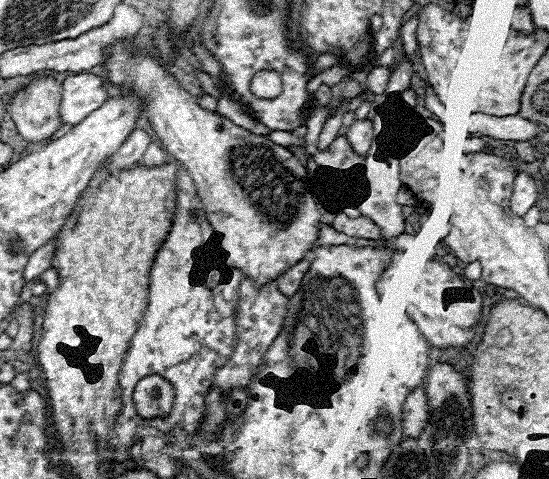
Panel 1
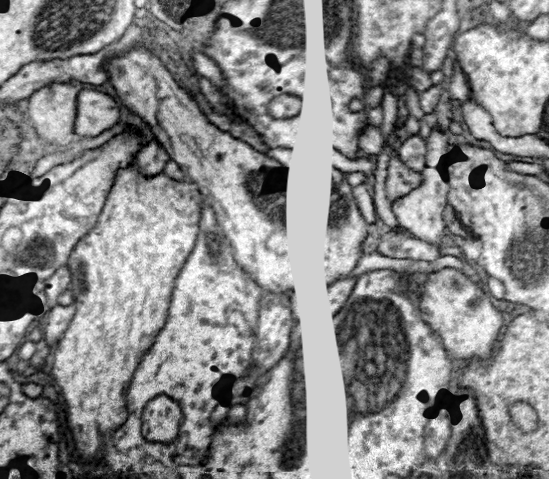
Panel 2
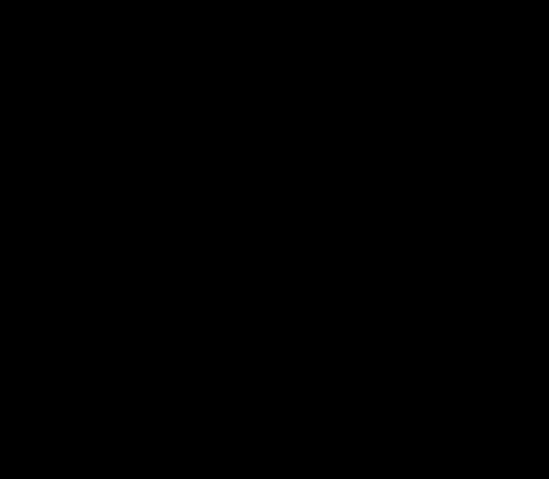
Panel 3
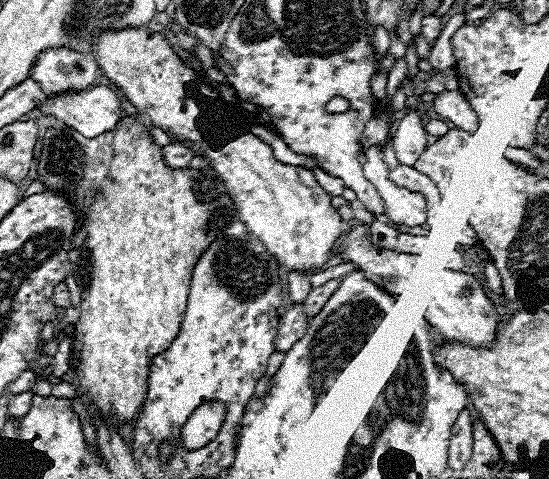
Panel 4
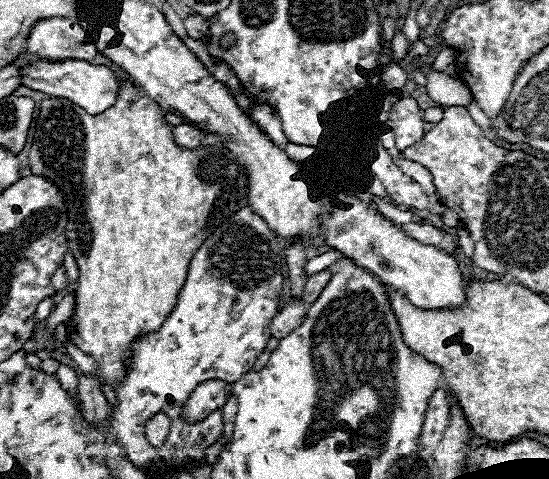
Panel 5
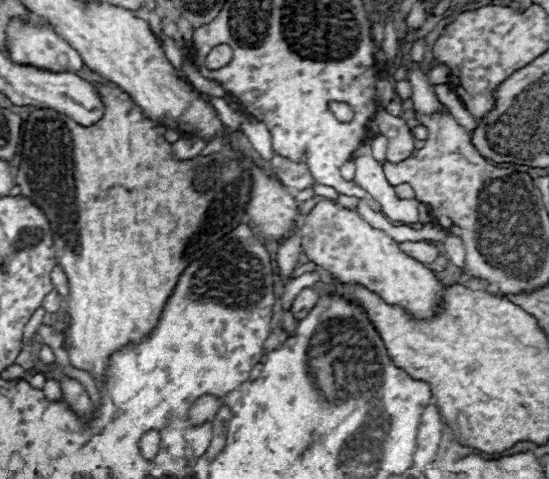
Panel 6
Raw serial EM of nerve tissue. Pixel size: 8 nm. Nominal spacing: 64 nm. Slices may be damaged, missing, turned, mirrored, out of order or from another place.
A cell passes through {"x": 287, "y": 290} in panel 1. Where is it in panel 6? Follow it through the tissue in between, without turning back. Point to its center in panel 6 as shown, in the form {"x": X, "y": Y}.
{"x": 306, "y": 300}

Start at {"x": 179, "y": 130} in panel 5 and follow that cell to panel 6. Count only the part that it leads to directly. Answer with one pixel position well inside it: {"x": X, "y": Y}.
{"x": 187, "y": 148}

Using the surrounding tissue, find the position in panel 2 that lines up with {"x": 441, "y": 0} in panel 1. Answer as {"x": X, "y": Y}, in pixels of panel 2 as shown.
{"x": 497, "y": 27}

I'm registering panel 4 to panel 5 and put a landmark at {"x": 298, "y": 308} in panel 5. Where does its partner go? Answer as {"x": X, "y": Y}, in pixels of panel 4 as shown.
{"x": 297, "y": 323}

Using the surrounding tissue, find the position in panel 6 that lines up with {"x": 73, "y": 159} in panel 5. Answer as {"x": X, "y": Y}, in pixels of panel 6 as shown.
{"x": 65, "y": 176}

